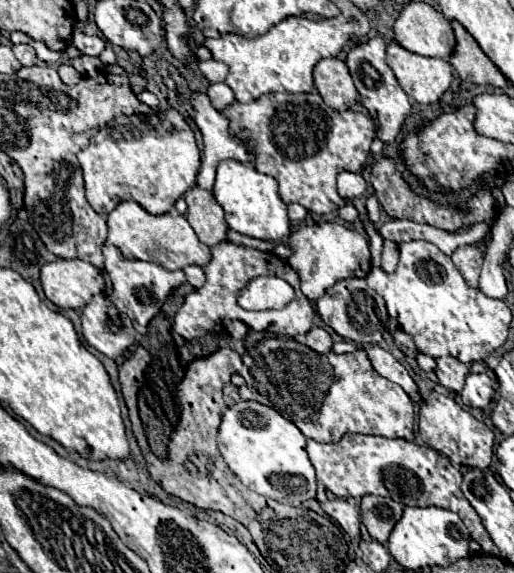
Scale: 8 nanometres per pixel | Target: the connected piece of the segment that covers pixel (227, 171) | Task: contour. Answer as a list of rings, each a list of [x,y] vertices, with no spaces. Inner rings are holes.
[[[234,159],[222,161],[216,171],[214,197],[222,205],[226,223],[232,231],[266,241],[282,241],[290,235],[290,219],[286,205],[278,195],[278,183],[272,177],[258,173],[254,165],[244,165]]]

